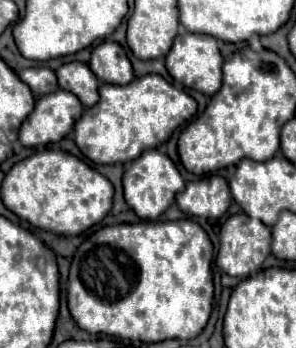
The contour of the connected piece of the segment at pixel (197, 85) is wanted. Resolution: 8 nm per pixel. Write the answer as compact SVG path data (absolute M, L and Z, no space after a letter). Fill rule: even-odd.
M183 33L177 35L175 45L171 47L169 55L167 55L167 71L171 73L171 77L189 87L189 89L197 89L205 95L213 95L219 91L221 87L221 65L223 65L223 57L217 45L217 39L211 35L201 35L201 33Z

